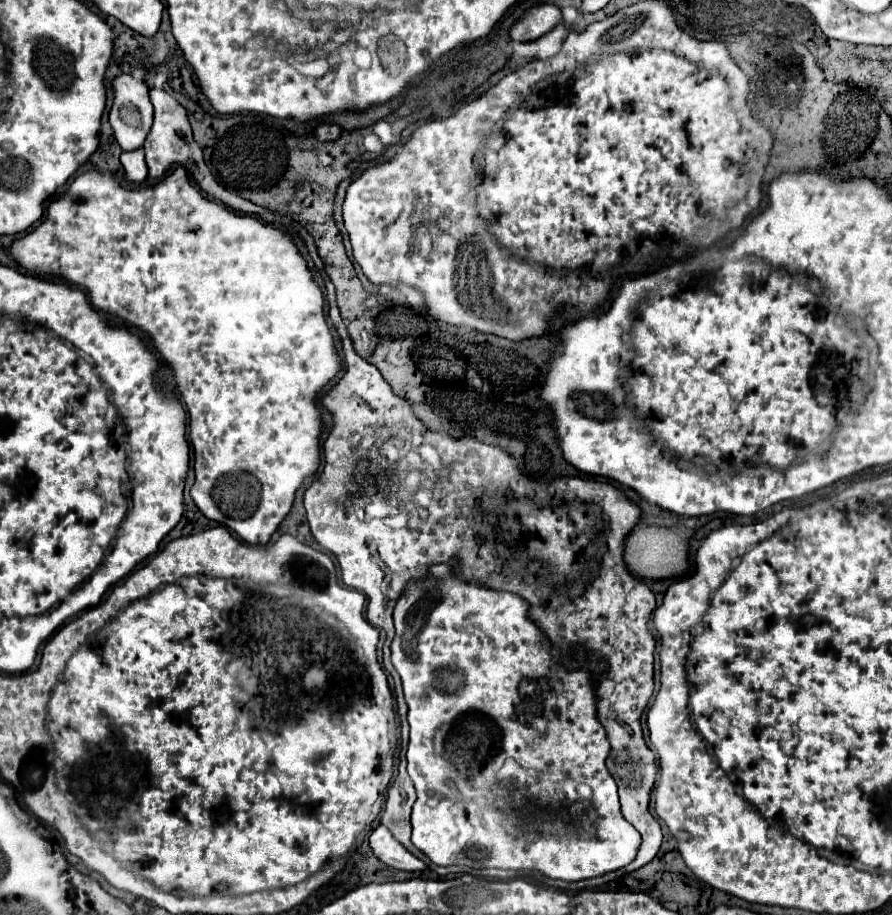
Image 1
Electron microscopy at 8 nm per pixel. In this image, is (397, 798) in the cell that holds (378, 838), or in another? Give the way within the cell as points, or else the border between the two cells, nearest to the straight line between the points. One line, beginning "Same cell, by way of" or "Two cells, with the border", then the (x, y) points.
Two cells, with the border (381, 823), (392, 831), (396, 840), (399, 840), (414, 856), (422, 860)

